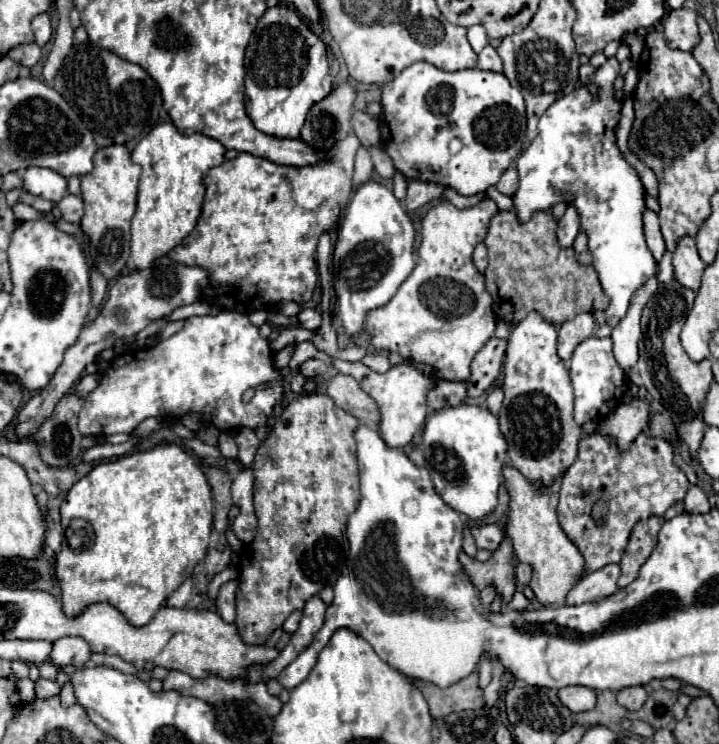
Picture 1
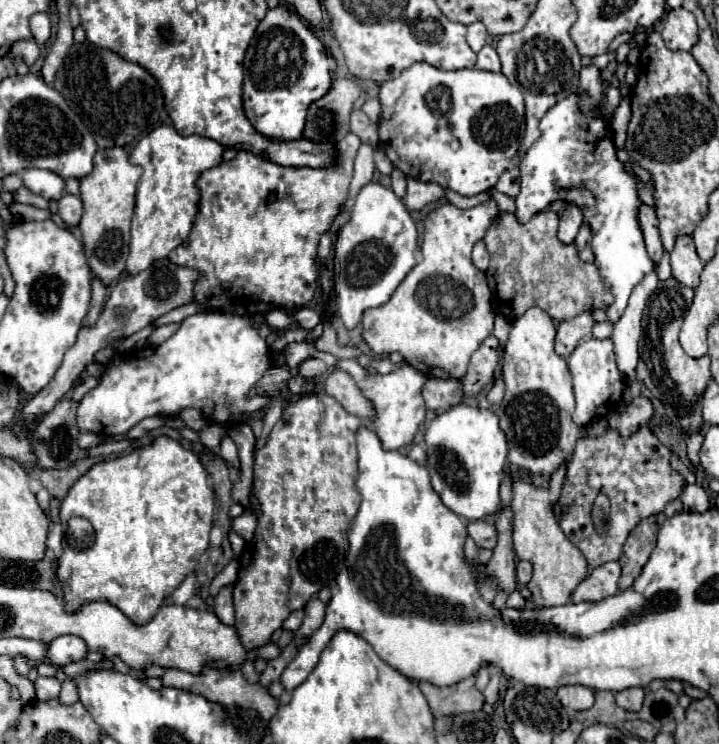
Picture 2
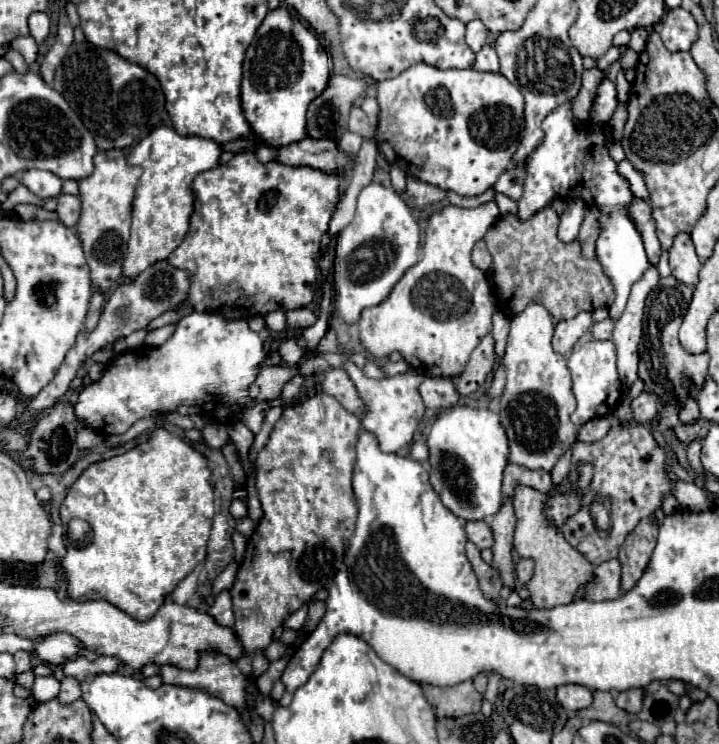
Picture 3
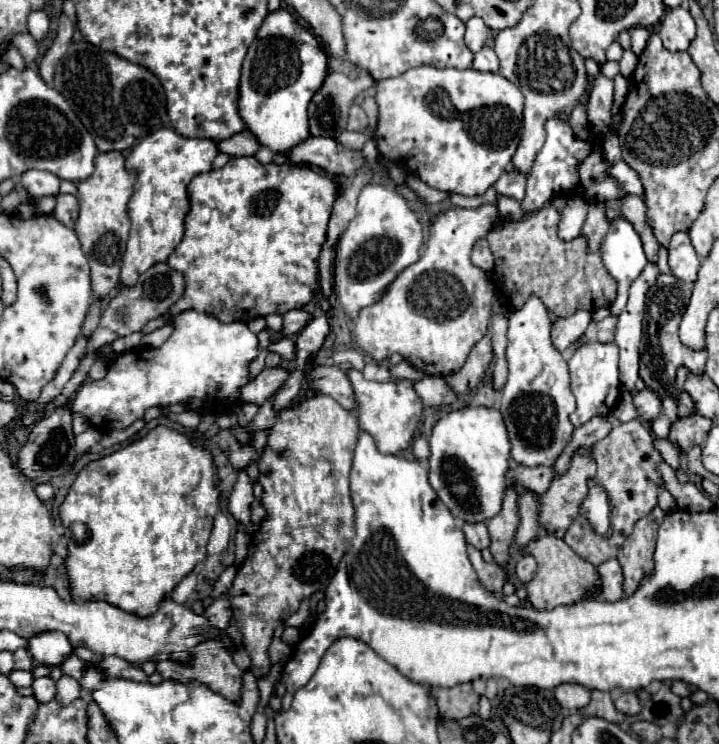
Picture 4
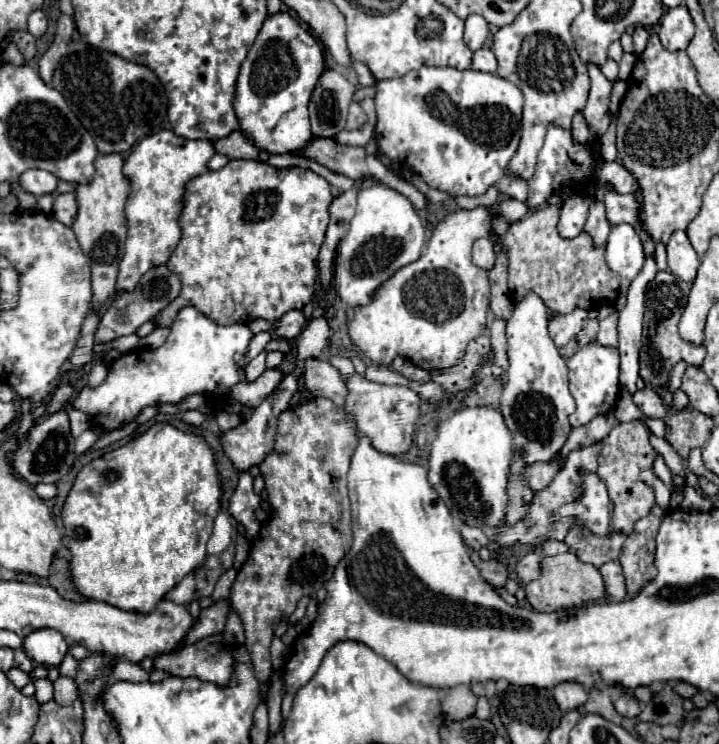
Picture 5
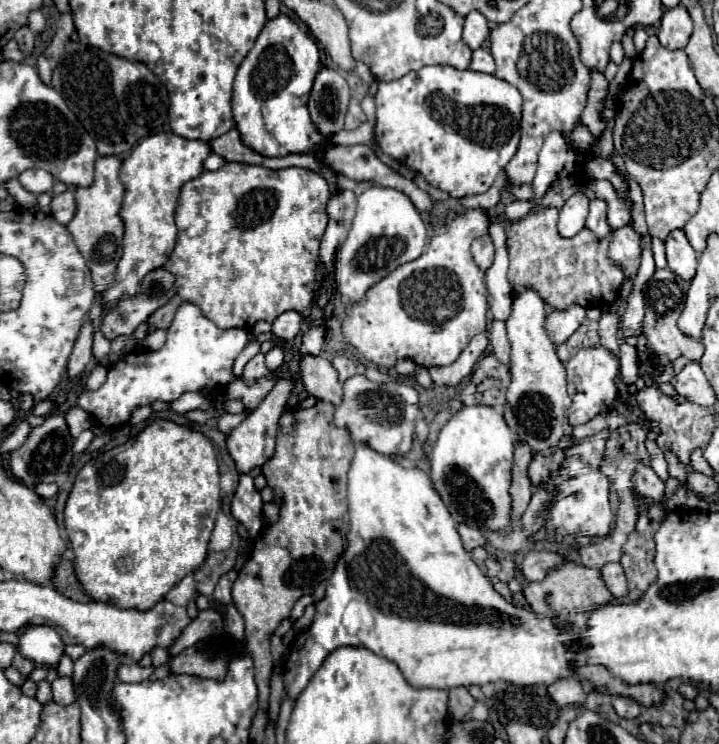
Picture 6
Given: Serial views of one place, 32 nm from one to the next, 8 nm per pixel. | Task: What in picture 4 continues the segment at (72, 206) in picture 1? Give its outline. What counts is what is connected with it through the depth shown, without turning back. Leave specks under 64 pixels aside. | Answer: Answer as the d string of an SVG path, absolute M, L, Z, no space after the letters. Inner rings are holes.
M58 194L56 196L54 216L64 226L72 228L76 224L76 220L78 220L78 212L80 212L80 206L78 206L78 198L76 196L72 196L72 194Z

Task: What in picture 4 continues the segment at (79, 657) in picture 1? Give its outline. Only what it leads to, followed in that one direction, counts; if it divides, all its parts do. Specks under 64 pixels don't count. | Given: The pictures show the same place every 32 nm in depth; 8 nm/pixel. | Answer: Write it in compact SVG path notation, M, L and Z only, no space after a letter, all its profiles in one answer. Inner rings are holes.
M42 632L42 634L36 634L28 640L30 648L28 652L32 654L32 658L38 662L38 664L44 664L44 666L52 667L50 677L58 681L61 676L60 664L74 654L74 646L72 642L68 640L68 636L64 636L62 632Z

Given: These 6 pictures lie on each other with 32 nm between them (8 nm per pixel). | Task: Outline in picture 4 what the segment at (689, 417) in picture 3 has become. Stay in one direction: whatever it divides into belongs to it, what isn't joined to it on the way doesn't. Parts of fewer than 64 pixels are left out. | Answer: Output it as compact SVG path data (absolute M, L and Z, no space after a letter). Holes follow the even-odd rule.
M682 394L680 396L680 402L678 402L678 416L688 418L692 414L696 414L696 406L692 404L692 398L688 394Z

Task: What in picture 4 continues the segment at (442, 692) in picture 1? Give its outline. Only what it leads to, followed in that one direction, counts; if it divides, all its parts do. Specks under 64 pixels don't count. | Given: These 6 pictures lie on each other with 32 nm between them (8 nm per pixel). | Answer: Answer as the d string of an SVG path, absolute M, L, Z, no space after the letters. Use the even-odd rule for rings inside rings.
M458 684L452 688L428 688L438 704L442 718L464 718L478 712L480 696L472 690L472 684Z

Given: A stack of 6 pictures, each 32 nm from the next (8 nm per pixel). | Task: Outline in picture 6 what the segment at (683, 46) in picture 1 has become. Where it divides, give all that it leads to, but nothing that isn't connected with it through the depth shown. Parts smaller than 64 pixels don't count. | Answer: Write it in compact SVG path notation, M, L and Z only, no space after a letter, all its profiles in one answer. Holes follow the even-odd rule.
M682 4L666 10L658 28L660 44L668 50L680 50L686 48L690 36L692 36L692 18L688 10Z

